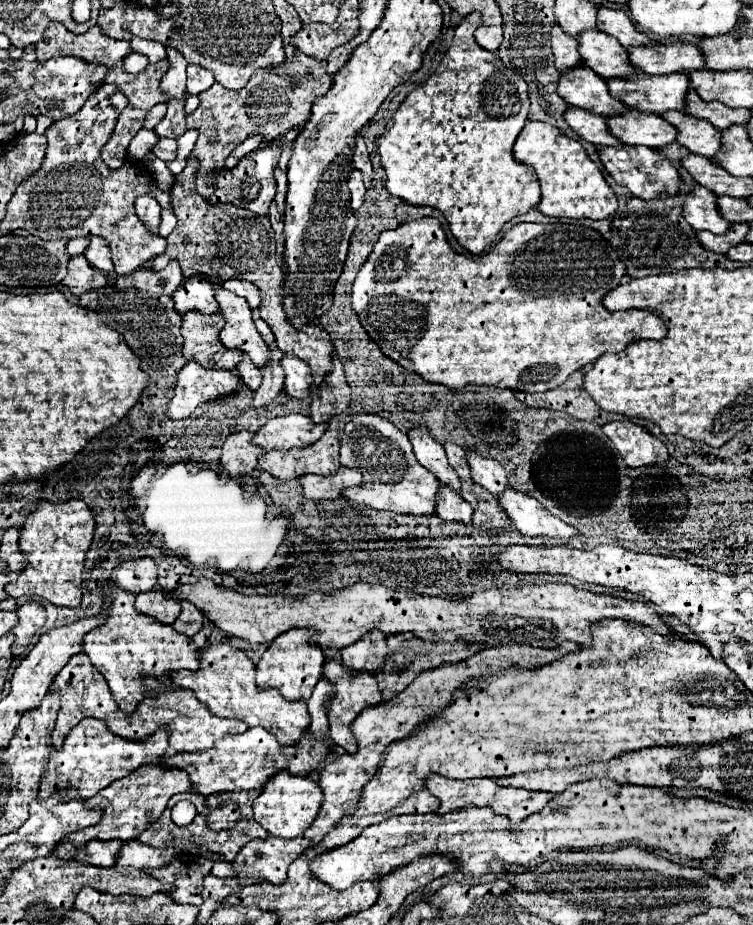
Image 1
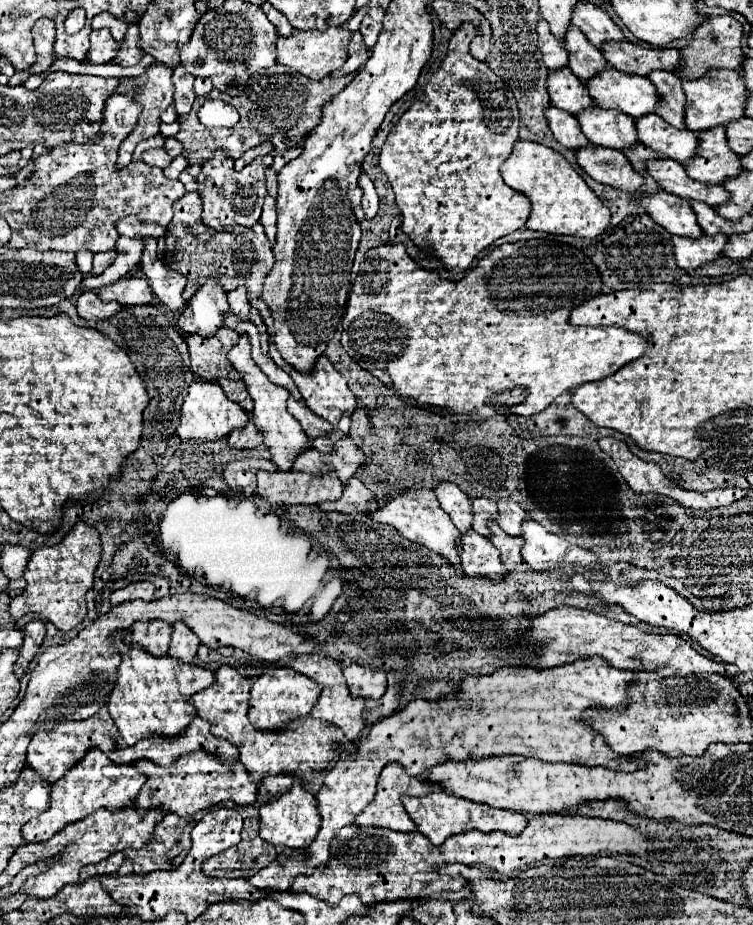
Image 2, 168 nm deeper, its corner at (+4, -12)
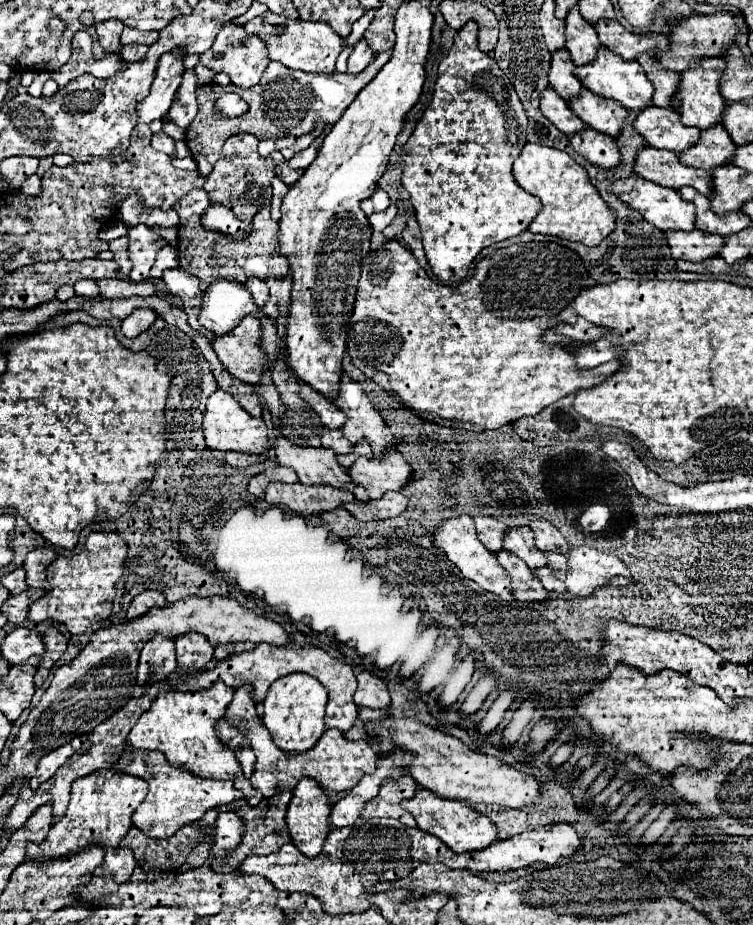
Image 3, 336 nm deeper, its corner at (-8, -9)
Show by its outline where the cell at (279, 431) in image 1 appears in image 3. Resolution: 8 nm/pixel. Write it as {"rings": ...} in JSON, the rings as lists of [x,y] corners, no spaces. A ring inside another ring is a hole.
{"rings":[[[392,450],[388,458],[358,458],[348,476],[356,486],[364,486],[370,498],[380,498],[388,490],[400,490],[410,480],[410,466],[398,450]]]}

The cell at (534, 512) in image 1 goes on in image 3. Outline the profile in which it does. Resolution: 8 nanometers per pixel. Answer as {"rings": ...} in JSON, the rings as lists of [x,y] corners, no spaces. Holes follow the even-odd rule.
{"rings":[[[570,544],[564,556],[568,560],[568,570],[554,570],[554,576],[576,596],[588,596],[594,588],[610,584],[608,580],[614,576],[626,576],[632,580],[630,570],[616,556],[596,548]]]}

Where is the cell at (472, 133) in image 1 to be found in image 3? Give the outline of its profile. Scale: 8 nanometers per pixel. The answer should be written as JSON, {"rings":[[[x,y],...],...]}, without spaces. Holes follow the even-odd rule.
{"rings":[[[468,22],[454,38],[454,46],[438,66],[434,96],[412,136],[402,146],[402,184],[410,192],[416,220],[422,232],[426,260],[444,282],[466,278],[474,258],[494,242],[514,238],[528,230],[540,210],[540,200],[528,194],[512,176],[512,164],[526,144],[526,110],[496,60],[478,48],[478,24]]]}

